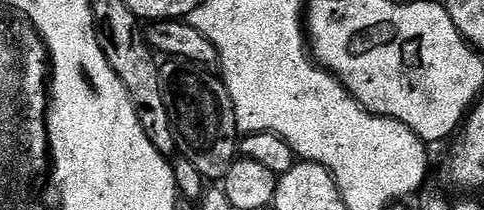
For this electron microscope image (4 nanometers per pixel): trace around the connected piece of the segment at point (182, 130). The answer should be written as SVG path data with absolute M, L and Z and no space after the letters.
M171 57L160 66L159 80L161 81L161 93L165 97L165 109L169 113L169 121L175 134L175 151L182 158L193 161L197 173L201 173L204 180L222 181L235 164L241 132L235 120L233 101L229 97L222 78L218 74L210 75L207 71L210 70L206 66L190 63L188 59Z

